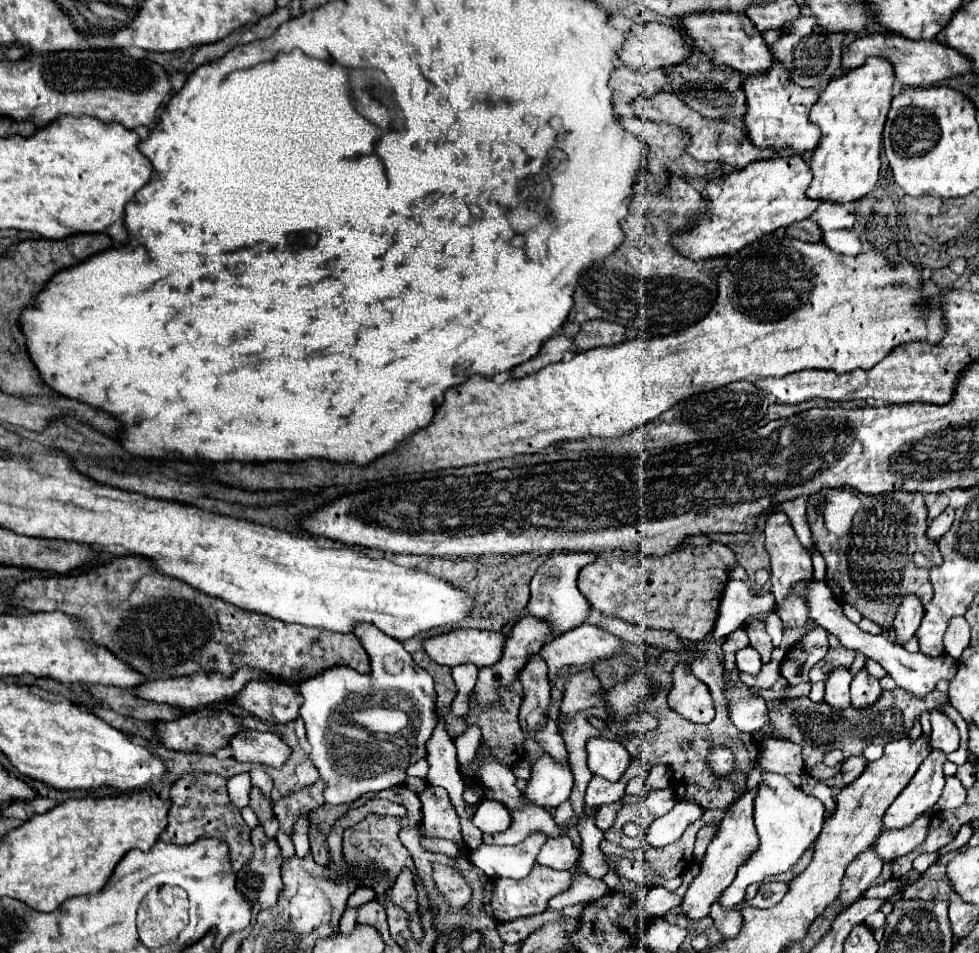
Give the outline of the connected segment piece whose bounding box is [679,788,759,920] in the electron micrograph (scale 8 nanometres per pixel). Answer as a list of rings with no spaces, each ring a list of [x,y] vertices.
[[[755,788],[747,790],[743,796],[739,796],[739,800],[735,800],[735,804],[731,804],[731,808],[727,808],[727,816],[723,816],[719,830],[705,852],[705,858],[701,862],[701,872],[691,882],[691,886],[683,898],[683,904],[681,904],[683,908],[679,908],[689,918],[699,920],[709,914],[711,904],[715,900],[719,900],[723,890],[733,882],[739,864],[743,864],[747,860],[747,856],[753,854],[755,848],[759,846],[759,836],[757,836],[757,830],[753,824],[753,800],[755,800]]]

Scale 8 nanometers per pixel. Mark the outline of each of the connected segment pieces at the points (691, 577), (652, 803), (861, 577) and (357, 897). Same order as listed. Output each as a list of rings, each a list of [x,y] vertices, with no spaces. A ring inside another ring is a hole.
[[[693,536],[683,550],[659,558],[645,554],[599,554],[593,564],[579,572],[577,584],[589,604],[605,616],[669,630],[681,640],[699,642],[715,626],[719,600],[729,580],[729,570],[735,564],[737,556],[729,546],[707,536]]]
[[[663,788],[663,790],[649,790],[645,798],[645,806],[649,812],[657,818],[667,814],[675,806],[675,792],[673,788]]]
[[[889,492],[889,494],[879,494],[879,496],[865,496],[857,494],[863,498],[863,526],[857,528],[845,528],[841,534],[831,534],[825,526],[819,530],[819,534],[813,536],[815,546],[819,548],[821,556],[825,558],[827,564],[827,586],[833,590],[835,598],[841,602],[853,604],[859,608],[859,612],[873,620],[877,626],[881,626],[885,632],[893,628],[895,612],[899,610],[899,604],[903,602],[905,594],[915,594],[919,596],[921,604],[929,604],[933,596],[933,588],[929,582],[929,570],[917,568],[913,564],[913,554],[923,552],[923,554],[935,554],[935,566],[939,566],[943,560],[939,556],[937,544],[929,542],[925,536],[927,530],[927,508],[923,502],[923,494],[919,492]]]
[[[357,888],[357,890],[349,896],[347,900],[347,907],[359,908],[359,906],[363,906],[363,904],[371,902],[373,898],[375,898],[373,890],[367,890],[367,888]]]

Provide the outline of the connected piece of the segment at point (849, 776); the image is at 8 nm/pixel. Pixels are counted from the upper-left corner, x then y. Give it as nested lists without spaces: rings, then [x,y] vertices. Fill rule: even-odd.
[[[851,756],[847,760],[843,760],[841,764],[841,776],[843,776],[843,784],[851,784],[865,768],[867,760],[863,756]]]

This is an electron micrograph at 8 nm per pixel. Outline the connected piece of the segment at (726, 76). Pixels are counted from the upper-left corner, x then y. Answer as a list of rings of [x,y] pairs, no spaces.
[[[693,52],[685,62],[673,66],[669,72],[671,76],[671,88],[673,92],[693,110],[697,110],[701,116],[709,118],[709,120],[721,120],[721,118],[731,118],[735,122],[743,120],[743,116],[747,114],[747,98],[743,94],[743,86],[741,86],[741,72],[735,72],[731,68],[725,66],[717,66],[711,64],[711,60],[707,60],[707,56],[703,56],[703,52]]]

